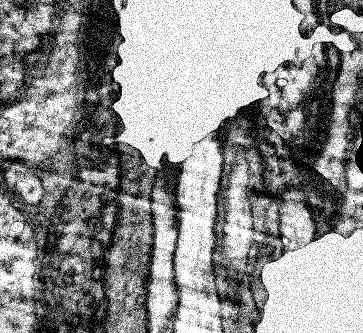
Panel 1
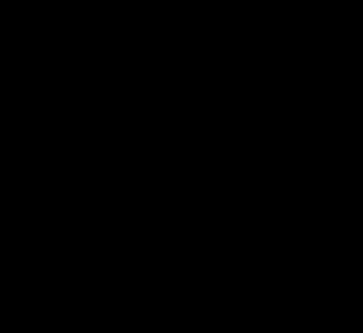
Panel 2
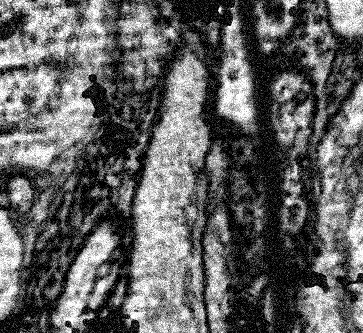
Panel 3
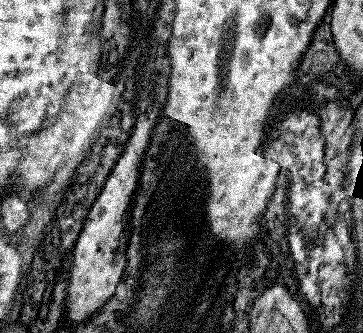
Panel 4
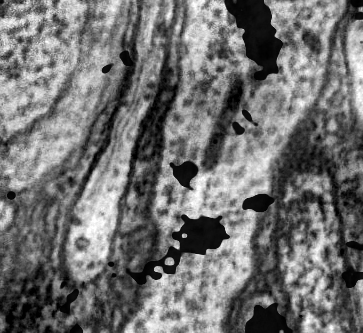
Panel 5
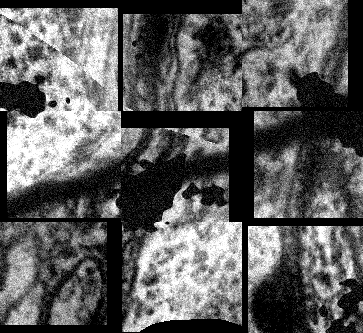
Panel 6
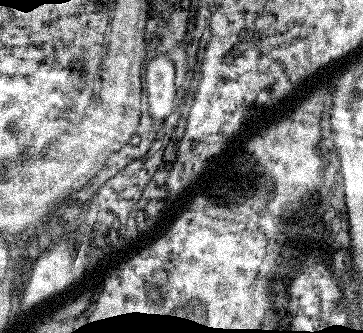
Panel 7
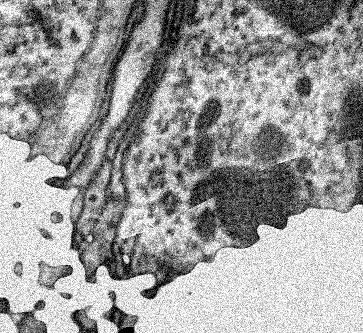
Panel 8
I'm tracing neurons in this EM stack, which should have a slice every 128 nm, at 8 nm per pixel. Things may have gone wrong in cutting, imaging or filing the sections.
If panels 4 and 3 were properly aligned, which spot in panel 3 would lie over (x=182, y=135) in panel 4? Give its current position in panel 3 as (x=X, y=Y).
(x=190, y=128)

